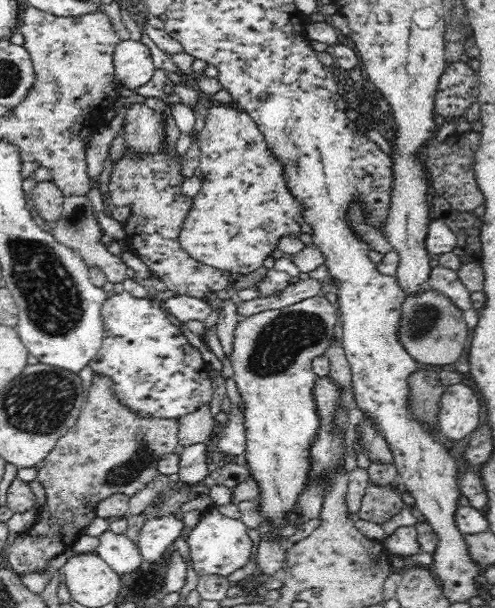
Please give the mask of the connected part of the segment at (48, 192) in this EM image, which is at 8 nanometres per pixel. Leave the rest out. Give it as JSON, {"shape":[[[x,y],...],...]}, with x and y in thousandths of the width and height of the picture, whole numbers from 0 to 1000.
{"shape":[[[103,298],[79,299],[61,314],[61,327],[67,331],[71,345],[99,367],[123,359],[131,326],[127,316]]]}

